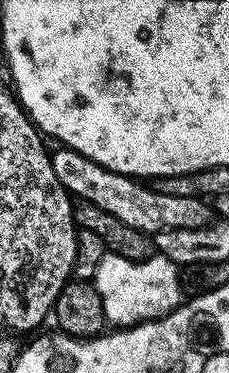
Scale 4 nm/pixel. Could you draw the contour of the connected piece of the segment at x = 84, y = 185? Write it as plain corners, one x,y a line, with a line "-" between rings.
59,147
56,150
51,153
53,171
57,171
57,179
61,179
61,183
72,198
93,203
101,207
101,211
109,211
109,215
121,219
121,223
129,227
154,235
163,229
205,227
213,220
212,206
202,197
158,193
150,184
109,171
85,159
85,155
77,151
66,147

